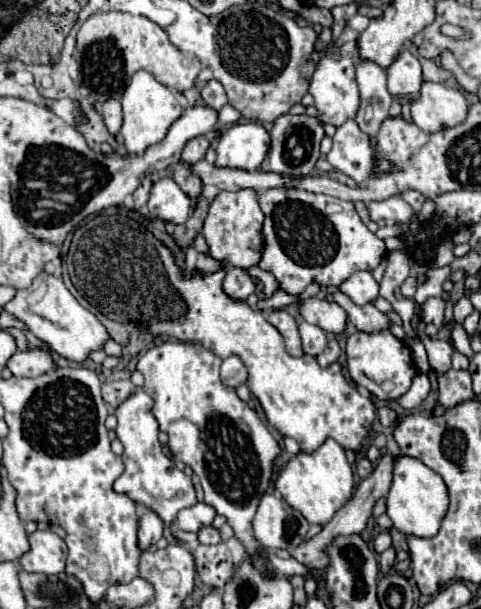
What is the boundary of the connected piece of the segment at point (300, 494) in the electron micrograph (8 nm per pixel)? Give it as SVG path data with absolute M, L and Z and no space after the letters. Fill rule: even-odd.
M327 438L313 454L297 452L275 478L275 490L283 496L283 500L299 510L309 524L325 526L333 514L351 498L353 492L353 472L345 458L345 450L333 440Z

